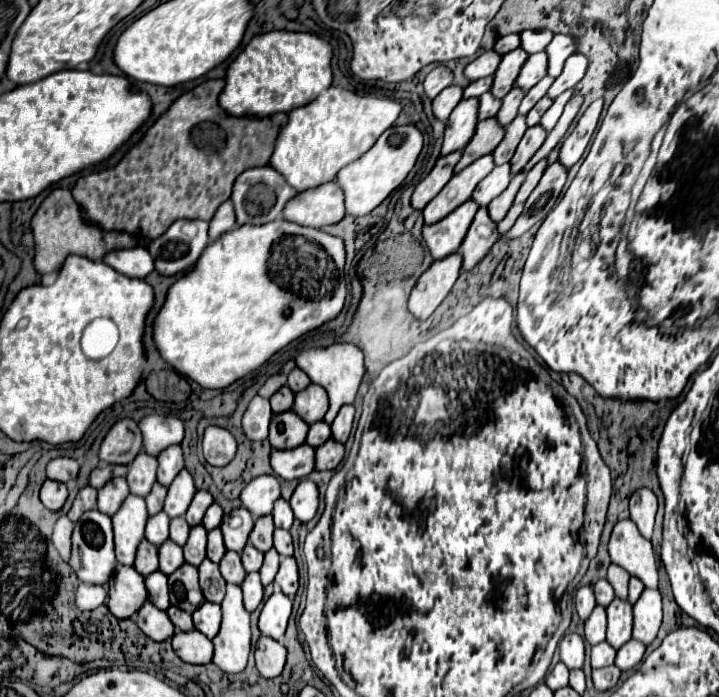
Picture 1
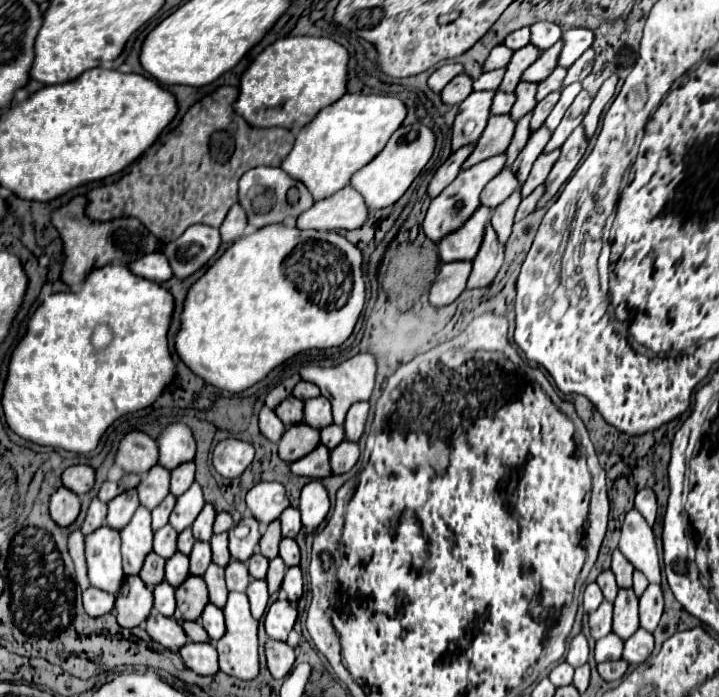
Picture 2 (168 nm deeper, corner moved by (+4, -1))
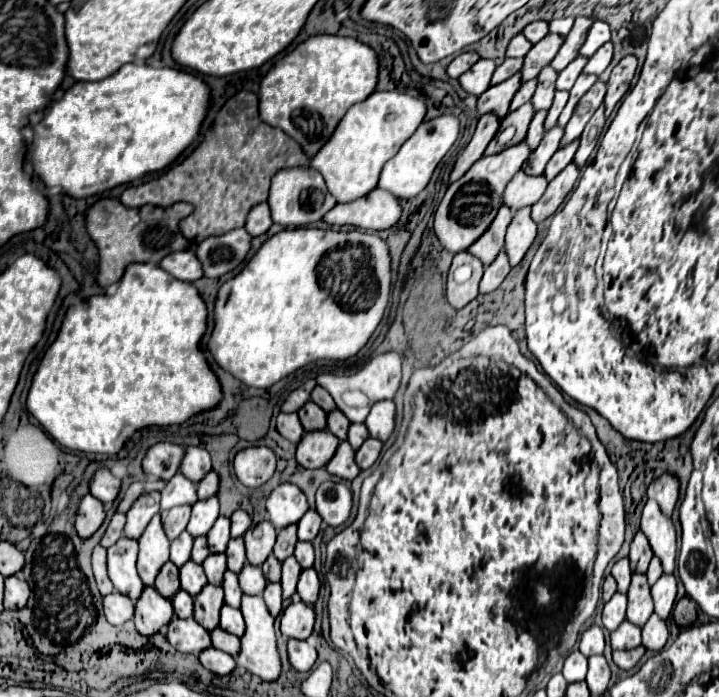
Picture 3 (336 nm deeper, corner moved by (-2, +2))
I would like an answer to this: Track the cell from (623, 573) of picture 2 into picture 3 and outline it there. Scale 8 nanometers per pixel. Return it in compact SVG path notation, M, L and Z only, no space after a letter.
M638 530L634 540L632 540L632 546L630 546L630 566L632 566L632 570L644 574L648 570L648 564L650 564L652 558L654 558L654 552L650 548L650 542L648 542L646 534Z

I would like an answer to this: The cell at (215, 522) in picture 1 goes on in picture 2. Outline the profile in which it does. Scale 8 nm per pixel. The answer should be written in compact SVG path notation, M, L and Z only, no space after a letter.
M226 511L216 513L216 519L214 519L214 533L224 533L224 531L228 531L230 527L232 527L232 517L230 517L230 513L226 513Z

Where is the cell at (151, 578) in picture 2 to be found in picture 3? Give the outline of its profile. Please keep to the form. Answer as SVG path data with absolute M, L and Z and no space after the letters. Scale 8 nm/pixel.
M168 562L162 570L160 570L160 574L158 574L158 578L156 578L156 586L154 586L164 598L168 598L168 600L172 600L174 598L174 594L180 590L180 578L178 578L178 566L174 566L172 562Z

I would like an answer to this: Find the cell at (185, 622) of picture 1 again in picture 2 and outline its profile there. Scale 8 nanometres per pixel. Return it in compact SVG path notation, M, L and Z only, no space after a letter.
M180 621L184 633L188 635L190 641L210 641L210 637L204 633L202 625L196 623L196 621Z

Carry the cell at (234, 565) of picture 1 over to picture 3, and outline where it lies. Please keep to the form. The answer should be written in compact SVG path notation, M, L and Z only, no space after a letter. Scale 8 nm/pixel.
M246 564L246 566L242 568L242 572L238 574L238 578L240 578L240 588L242 588L242 592L244 592L244 594L252 594L252 596L262 594L264 588L266 588L266 584L268 584L268 580L266 580L264 574L262 574L262 568L250 566L250 564Z

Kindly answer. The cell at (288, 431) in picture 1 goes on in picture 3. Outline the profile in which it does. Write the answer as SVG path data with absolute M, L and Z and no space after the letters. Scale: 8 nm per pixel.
M318 430L318 432L306 432L302 442L298 444L296 450L296 460L300 466L316 470L316 468L326 468L326 464L332 460L336 454L340 440L330 434L330 430Z

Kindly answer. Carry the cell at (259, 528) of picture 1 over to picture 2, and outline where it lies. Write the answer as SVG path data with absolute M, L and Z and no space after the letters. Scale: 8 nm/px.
M272 521L266 527L266 531L262 533L262 537L260 537L260 543L258 543L260 553L266 559L274 559L278 555L278 543L280 543L280 539L282 539L282 535L280 535L280 523Z

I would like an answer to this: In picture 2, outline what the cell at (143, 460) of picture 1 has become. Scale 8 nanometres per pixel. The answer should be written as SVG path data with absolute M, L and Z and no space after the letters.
M154 465L142 475L142 481L136 491L140 503L148 509L154 509L168 495L168 469L164 469L162 465Z

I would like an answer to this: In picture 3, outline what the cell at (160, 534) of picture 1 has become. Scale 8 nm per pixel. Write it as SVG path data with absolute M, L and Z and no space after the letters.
M184 532L180 538L176 538L176 540L172 542L172 548L170 548L170 560L172 560L178 568L184 566L184 564L190 560L192 542L194 542L194 538L192 538L188 532Z

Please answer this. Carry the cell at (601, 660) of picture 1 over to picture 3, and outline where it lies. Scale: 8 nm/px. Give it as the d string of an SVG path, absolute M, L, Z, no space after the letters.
M624 620L612 634L610 634L610 640L612 640L612 648L614 650L628 650L628 648L636 648L642 640L640 640L640 632L642 628Z

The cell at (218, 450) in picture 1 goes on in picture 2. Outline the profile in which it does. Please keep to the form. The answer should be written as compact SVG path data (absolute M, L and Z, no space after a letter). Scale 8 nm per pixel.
M224 439L214 447L212 465L214 469L228 479L238 477L254 459L254 449L250 443L238 439Z

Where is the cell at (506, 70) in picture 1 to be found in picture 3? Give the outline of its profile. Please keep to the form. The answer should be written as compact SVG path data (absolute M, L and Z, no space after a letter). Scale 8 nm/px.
M548 34L538 44L534 44L532 50L524 58L524 66L522 66L524 82L530 78L536 78L540 74L540 70L554 60L554 56L558 54L562 44L564 44L564 36L560 36L560 34Z

